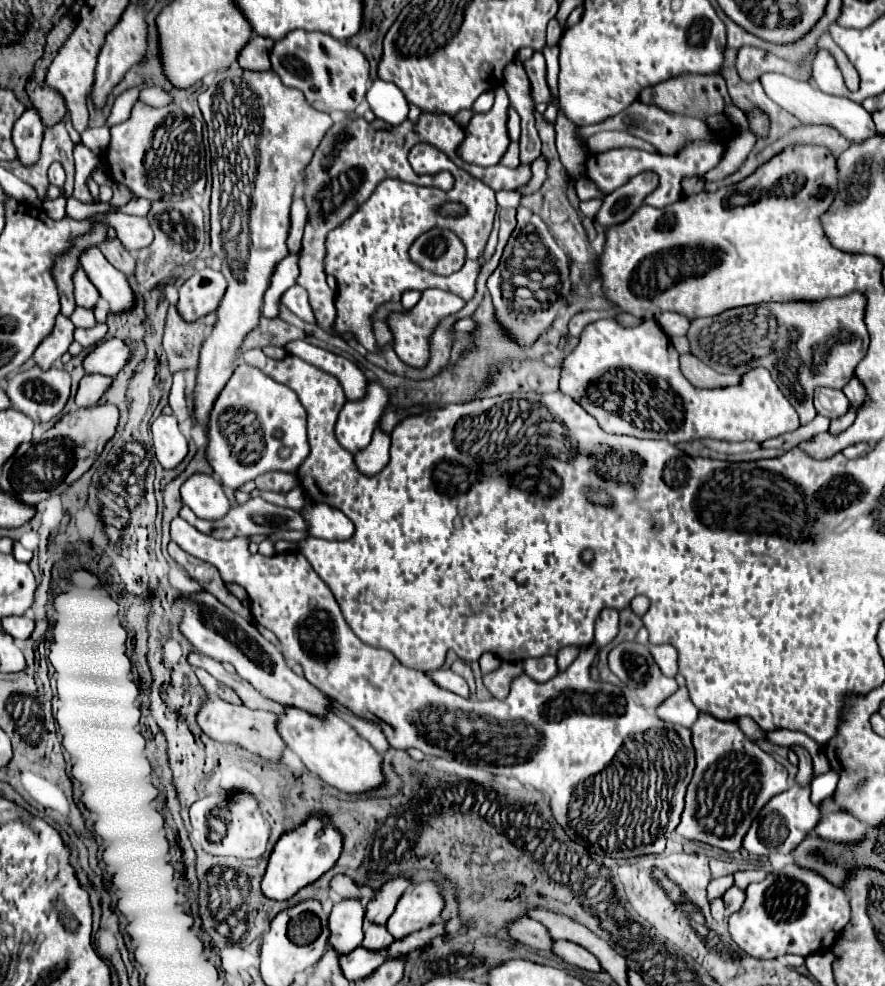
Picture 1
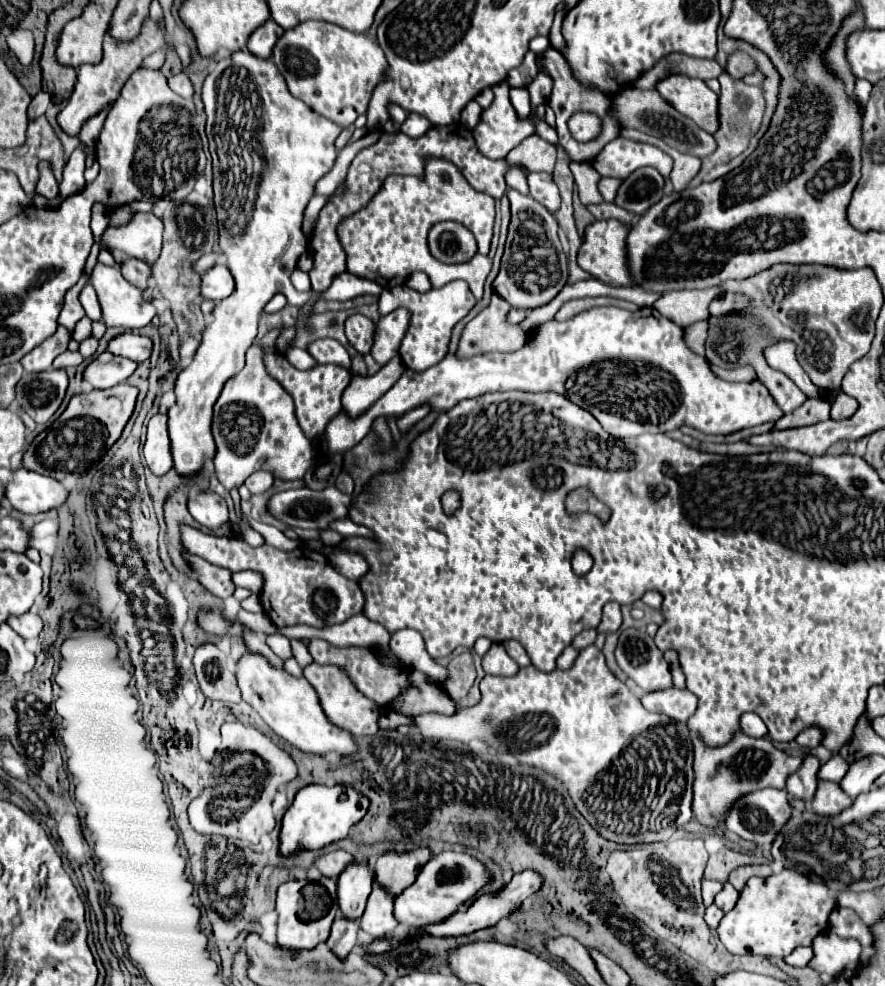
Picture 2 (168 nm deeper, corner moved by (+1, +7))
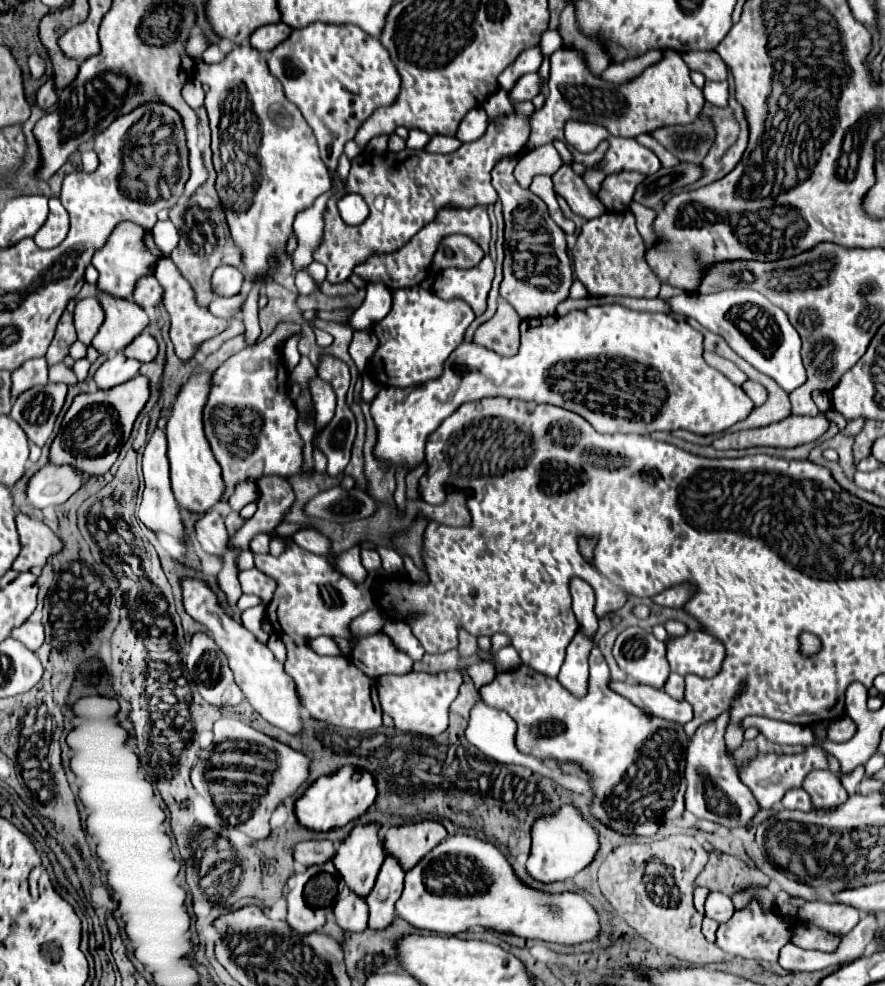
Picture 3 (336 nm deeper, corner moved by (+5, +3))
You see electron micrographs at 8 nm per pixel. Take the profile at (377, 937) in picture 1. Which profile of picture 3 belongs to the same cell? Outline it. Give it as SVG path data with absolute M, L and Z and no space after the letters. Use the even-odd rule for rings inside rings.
M387 854L381 866L381 872L377 876L377 882L367 896L369 926L381 928L381 926L387 926L395 918L395 902L401 896L403 878L405 878L403 866L399 864L395 856Z

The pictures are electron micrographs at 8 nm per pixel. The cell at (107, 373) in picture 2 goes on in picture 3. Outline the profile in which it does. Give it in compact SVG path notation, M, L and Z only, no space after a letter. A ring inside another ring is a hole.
M117 354L113 358L109 358L95 374L95 382L101 390L109 390L117 384L123 384L127 382L129 378L137 376L139 374L139 368L141 368L141 362L139 360L131 360L131 358L125 358L123 354Z

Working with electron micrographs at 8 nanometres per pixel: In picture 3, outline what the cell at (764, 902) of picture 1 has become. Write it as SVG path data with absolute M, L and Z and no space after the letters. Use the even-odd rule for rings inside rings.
M751 902L745 910L735 912L729 922L719 924L719 930L717 930L717 946L725 954L729 954L729 956L775 962L779 958L779 950L791 938L791 924L793 924L791 918L779 916L773 910L771 912L763 912L757 902Z

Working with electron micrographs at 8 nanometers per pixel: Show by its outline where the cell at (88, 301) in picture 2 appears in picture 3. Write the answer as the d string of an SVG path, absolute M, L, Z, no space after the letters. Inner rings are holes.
M83 298L77 302L73 312L73 324L77 330L77 338L89 346L93 336L99 332L101 324L105 320L105 312L97 298Z

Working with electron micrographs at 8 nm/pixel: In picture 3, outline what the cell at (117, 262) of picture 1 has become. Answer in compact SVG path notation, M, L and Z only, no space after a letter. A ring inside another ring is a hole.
M155 276L141 278L141 282L137 282L137 290L133 292L133 302L137 302L143 310L159 306L161 300L163 300L163 288L155 280Z

